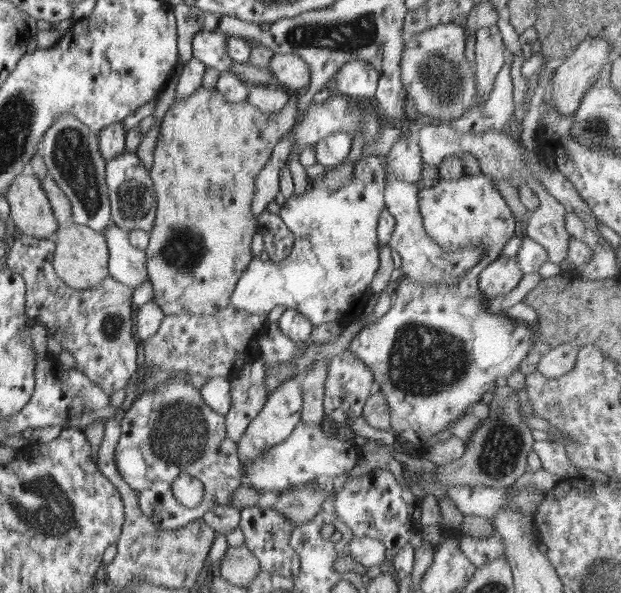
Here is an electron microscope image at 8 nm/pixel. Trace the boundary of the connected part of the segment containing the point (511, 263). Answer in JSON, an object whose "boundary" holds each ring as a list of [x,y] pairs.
{"boundary":[[[499,256],[482,273],[479,273],[479,288],[488,297],[500,297],[510,293],[520,283],[523,271],[516,256]]]}

